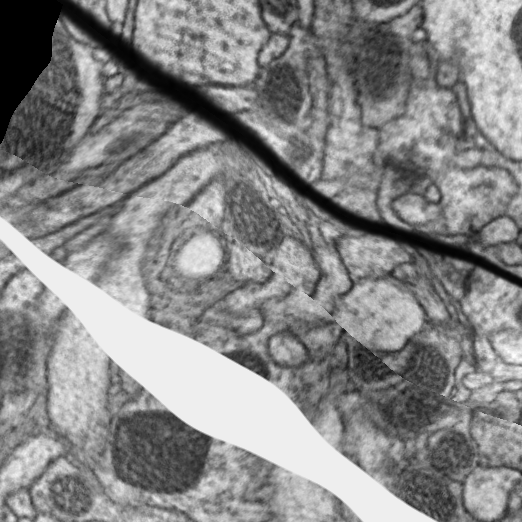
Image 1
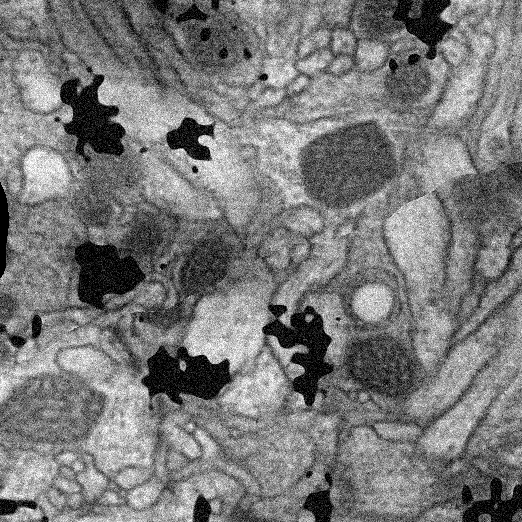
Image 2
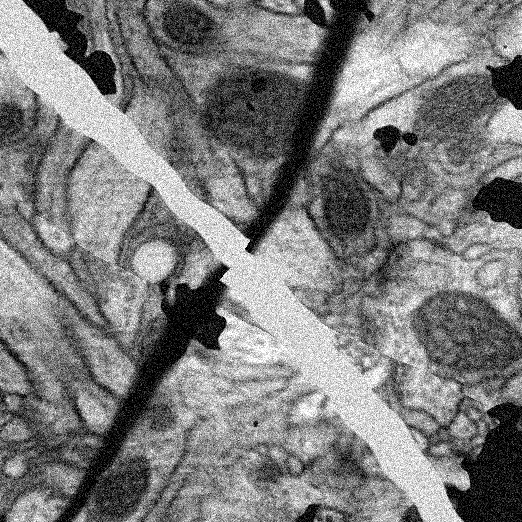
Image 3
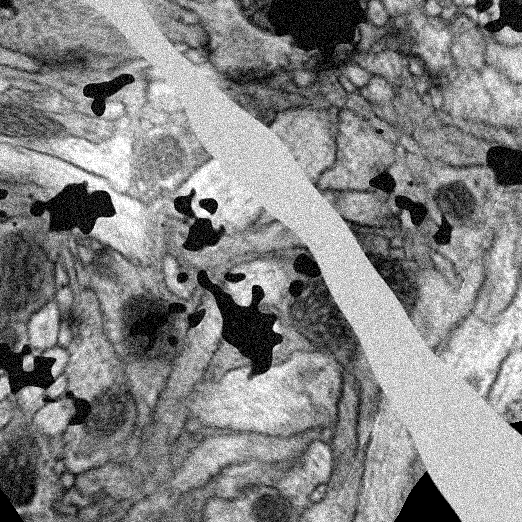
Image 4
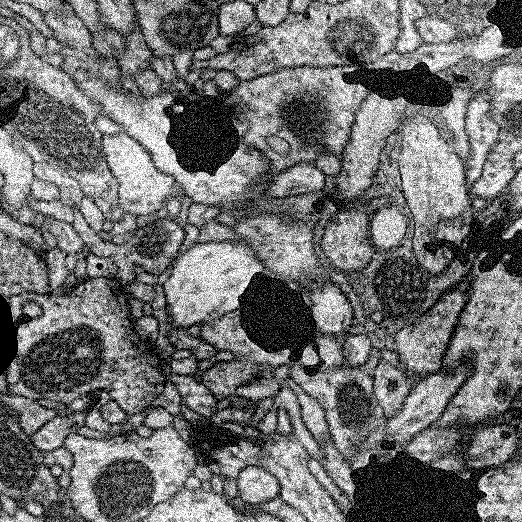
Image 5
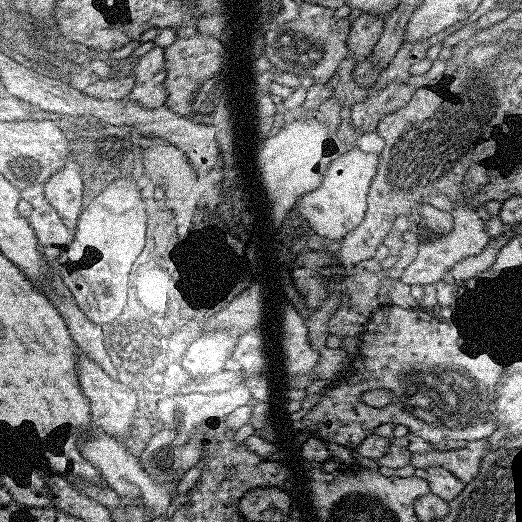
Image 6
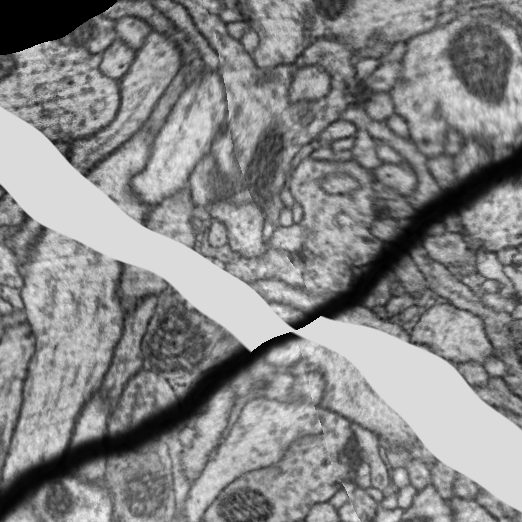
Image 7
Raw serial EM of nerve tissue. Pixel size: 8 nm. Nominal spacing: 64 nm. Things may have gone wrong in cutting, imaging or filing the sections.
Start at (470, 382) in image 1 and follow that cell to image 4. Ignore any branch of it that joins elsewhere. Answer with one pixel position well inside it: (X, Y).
(168, 96)

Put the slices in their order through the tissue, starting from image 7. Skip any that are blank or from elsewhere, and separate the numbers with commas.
7, 6, 5, 4, 3, 2, 1

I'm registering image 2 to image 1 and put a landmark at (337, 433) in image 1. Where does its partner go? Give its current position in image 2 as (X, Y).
(210, 182)

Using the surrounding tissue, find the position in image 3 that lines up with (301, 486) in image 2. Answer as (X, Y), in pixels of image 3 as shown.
(207, 428)

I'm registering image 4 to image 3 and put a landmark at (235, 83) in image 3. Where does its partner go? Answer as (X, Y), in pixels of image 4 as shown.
(140, 360)

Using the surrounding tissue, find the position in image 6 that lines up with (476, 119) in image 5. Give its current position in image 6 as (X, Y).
(69, 168)

